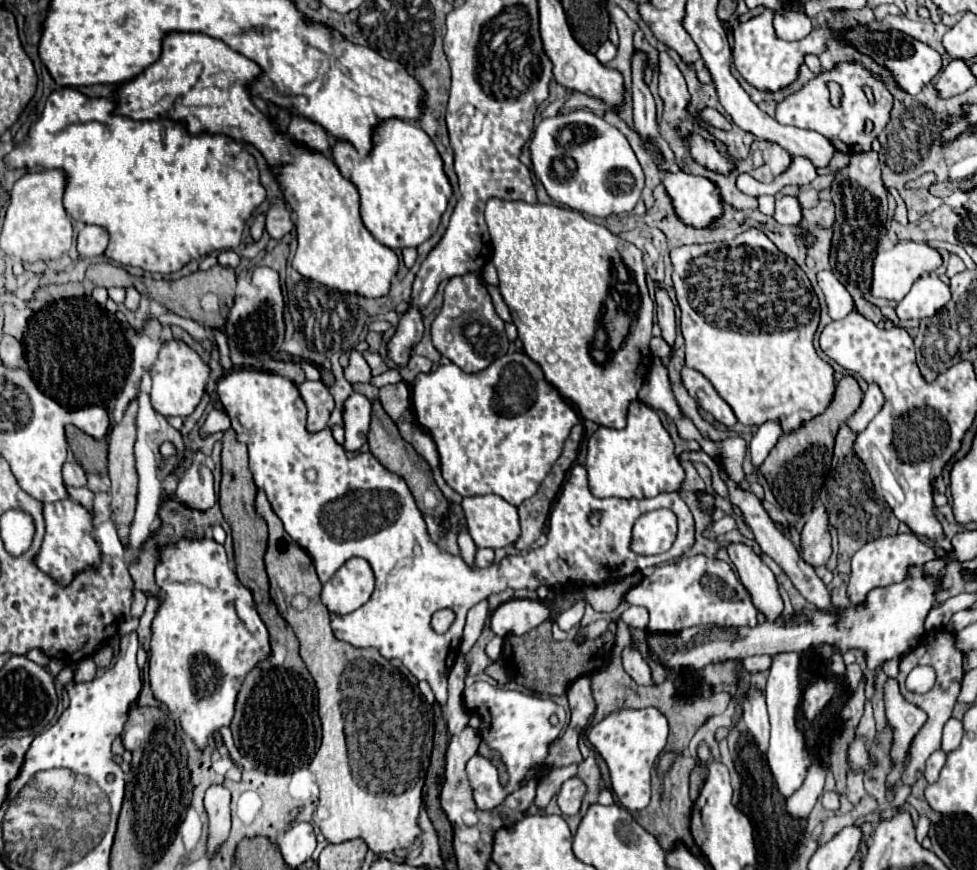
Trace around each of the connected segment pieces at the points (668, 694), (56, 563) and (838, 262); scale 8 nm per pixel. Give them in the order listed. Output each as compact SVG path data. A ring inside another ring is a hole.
M622 624L622 630L618 630L618 636L616 636L616 644L614 644L614 650L612 650L612 658L608 662L606 668L600 668L598 672L592 672L590 674L590 682L592 682L592 694L594 694L594 700L596 700L596 712L594 712L594 722L600 722L604 716L608 716L610 712L614 710L622 710L622 708L646 708L646 706L656 706L660 708L668 722L670 722L670 734L668 734L668 744L666 744L666 750L674 750L674 752L680 752L688 746L690 738L694 736L694 732L706 722L706 718L714 716L714 714L722 714L728 704L730 704L730 694L728 692L718 692L718 694L712 694L710 698L702 698L702 696L694 696L694 698L684 698L676 692L674 688L674 682L672 680L666 680L662 684L654 684L654 686L640 686L636 684L628 674L626 670L622 668L622 658L620 658L620 652L622 648L630 642L630 628L626 624Z
M70 498L44 504L44 522L46 522L46 534L40 548L40 554L36 558L36 564L40 570L50 574L52 578L60 580L62 584L68 584L72 576L78 570L84 570L88 566L96 566L100 560L100 548L96 540L92 538L92 518L94 512L82 506L80 502L74 502Z
M860 152L850 154L850 164L842 168L830 186L830 194L836 206L836 222L834 222L834 238L830 252L830 266L836 278L846 286L856 302L856 310L878 324L882 320L880 308L868 302L864 296L870 290L870 276L876 256L876 246L882 236L886 236L886 218L888 218L888 192L882 184L880 162L876 152Z

